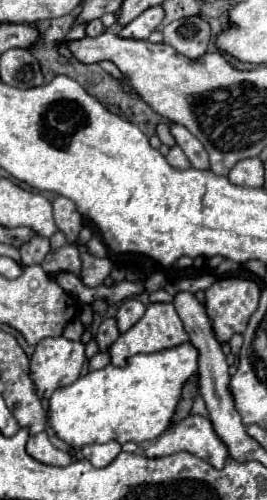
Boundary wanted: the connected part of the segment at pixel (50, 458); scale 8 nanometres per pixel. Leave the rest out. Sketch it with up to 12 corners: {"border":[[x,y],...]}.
{"border":[[45,431],[29,437],[27,453],[45,465],[67,467],[69,453],[51,445]]}

